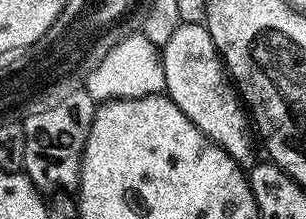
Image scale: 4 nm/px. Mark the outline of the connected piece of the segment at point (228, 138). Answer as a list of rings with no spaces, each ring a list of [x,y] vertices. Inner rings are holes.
[[[201,22],[179,23],[176,33],[161,44],[160,54],[164,65],[165,94],[182,110],[184,117],[188,117],[188,121],[192,121],[192,125],[196,125],[196,129],[204,132],[212,142],[220,145],[228,157],[236,160],[243,169],[253,167],[256,139],[252,134],[252,123],[206,26]]]

